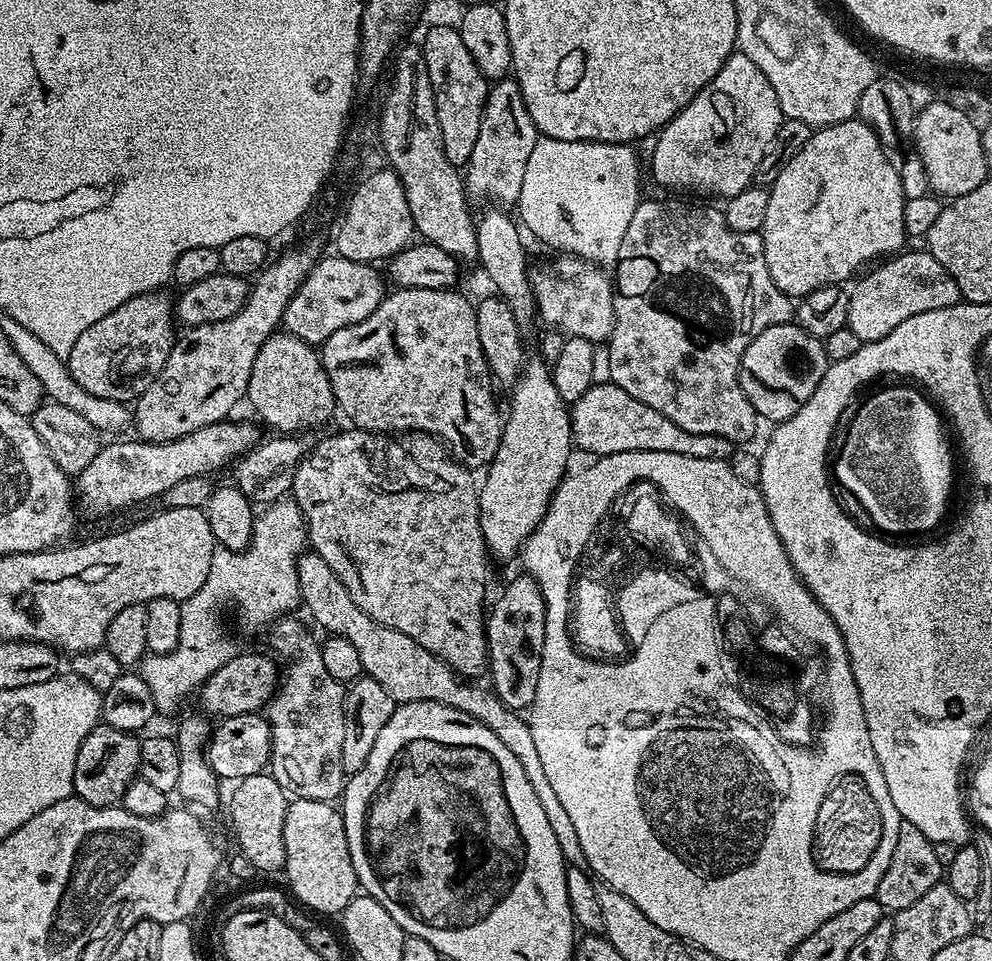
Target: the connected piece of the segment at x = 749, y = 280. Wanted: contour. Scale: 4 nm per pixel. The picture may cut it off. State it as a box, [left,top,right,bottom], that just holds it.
[606,199,794,446]

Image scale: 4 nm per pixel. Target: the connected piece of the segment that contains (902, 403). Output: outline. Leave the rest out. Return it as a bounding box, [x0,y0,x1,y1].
[834,387,952,534]

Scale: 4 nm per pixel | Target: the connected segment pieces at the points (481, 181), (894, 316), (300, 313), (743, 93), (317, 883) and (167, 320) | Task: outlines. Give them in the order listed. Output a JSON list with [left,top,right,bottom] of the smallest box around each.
[[466,78,538,205],[848,251,961,342],[283,254,386,346],[650,54,781,198],[283,799,358,913],[66,290,178,402]]

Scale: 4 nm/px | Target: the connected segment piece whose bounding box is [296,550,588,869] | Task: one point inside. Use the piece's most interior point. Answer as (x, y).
(409, 673)

